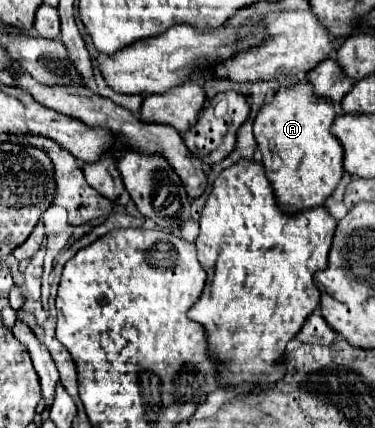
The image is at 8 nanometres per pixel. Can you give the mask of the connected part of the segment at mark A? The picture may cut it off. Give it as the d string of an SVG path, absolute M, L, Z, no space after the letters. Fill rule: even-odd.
M301 80L281 86L269 104L263 104L255 118L255 140L263 154L267 178L275 190L279 206L299 212L323 206L343 176L343 146L331 134L339 108L313 92L311 82ZM275 156L279 166L273 166Z

